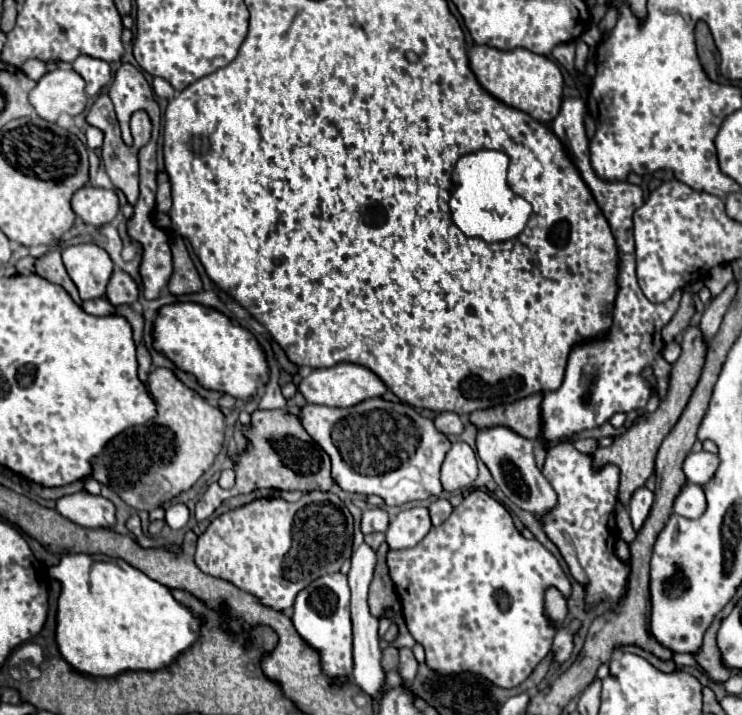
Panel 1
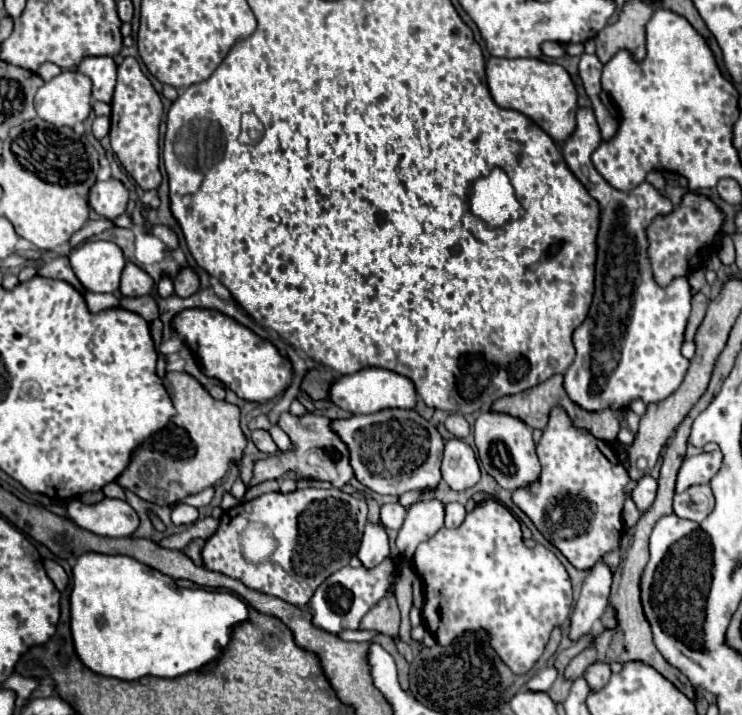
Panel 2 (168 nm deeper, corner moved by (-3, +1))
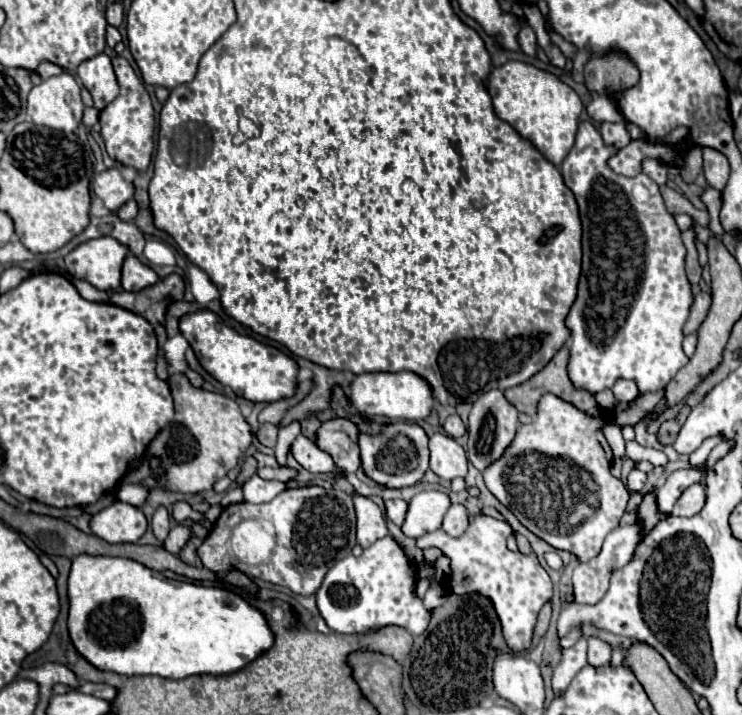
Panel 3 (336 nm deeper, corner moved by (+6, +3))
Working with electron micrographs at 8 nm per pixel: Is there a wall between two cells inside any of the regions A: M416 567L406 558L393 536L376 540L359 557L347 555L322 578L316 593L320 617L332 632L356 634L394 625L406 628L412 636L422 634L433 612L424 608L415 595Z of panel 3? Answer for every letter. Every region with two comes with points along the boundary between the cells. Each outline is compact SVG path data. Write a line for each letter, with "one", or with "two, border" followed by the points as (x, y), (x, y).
A: one

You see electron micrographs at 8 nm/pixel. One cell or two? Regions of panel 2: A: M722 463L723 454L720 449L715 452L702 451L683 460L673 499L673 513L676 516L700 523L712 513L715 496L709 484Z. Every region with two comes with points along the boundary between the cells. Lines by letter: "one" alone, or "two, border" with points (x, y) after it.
A: two, border (708, 485), (694, 484), (681, 492), (675, 493)

